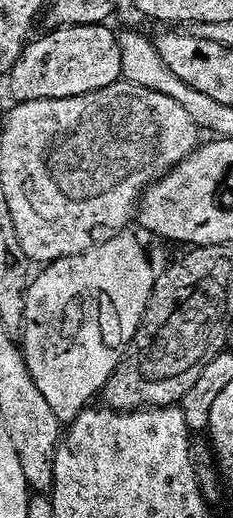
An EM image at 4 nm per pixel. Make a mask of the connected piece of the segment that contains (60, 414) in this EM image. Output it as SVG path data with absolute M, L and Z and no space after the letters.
M130 231L115 233L106 241L100 241L76 255L45 262L39 269L42 270L33 274L26 289L20 348L36 387L40 387L40 395L48 399L48 407L56 411L56 419L60 423L69 423L76 419L81 409L93 402L90 401L93 397L101 394L108 375L112 375L116 363L120 363L122 353L144 315L156 269L150 266L145 247Z

